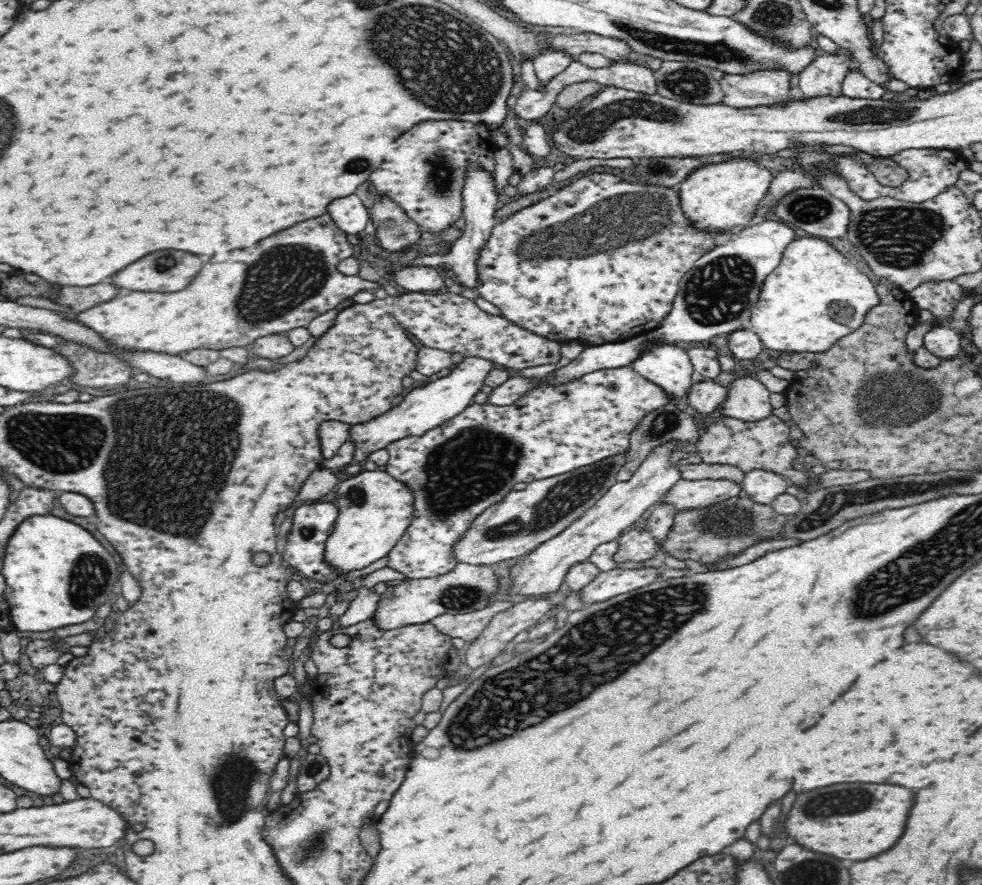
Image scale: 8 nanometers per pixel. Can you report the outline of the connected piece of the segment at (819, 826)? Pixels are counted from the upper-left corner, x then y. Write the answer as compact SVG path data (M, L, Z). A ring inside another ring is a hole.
M834 784L802 792L796 796L792 810L786 816L786 832L794 842L806 850L828 854L840 860L868 860L896 844L900 832L904 832L904 820L908 818L908 808L912 806L912 792L908 788L892 784Z

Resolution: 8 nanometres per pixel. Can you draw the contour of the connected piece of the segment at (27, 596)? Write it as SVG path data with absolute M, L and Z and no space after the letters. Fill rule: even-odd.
M31 516L28 522L18 525L12 538L9 538L1 570L7 584L3 595L10 607L13 629L21 632L46 632L88 622L100 605L112 598L112 588L119 580L120 570L112 554L78 524L56 516Z

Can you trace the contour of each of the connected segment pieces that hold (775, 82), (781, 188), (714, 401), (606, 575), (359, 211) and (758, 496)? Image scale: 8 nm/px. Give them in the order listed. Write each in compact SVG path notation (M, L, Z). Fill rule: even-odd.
M756 71L750 75L724 75L719 80L725 92L723 103L732 108L784 107L798 99L790 93L790 74L786 71Z
M785 169L773 177L771 188L760 204L758 216L759 220L764 219L765 215L772 209L777 201L780 201L784 196L793 192L794 188L804 188L807 185L814 185L810 177L806 176L800 169L794 170Z
M705 379L691 386L687 399L689 407L694 408L698 414L712 414L722 406L728 393L728 387L725 388L714 380Z
M642 567L640 569L612 569L599 572L596 578L578 591L580 599L591 605L601 603L615 596L632 592L658 579L662 569Z
M356 194L332 200L328 204L327 213L336 226L347 235L363 234L370 217L368 209Z
M754 468L745 473L742 485L750 500L770 504L776 497L786 493L790 482L771 469Z

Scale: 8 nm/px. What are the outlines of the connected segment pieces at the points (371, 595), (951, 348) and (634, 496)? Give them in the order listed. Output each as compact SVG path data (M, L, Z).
M360 588L358 596L349 603L346 613L339 617L340 627L353 626L358 622L374 618L378 614L379 602L385 594L374 592L373 588Z
M940 324L924 334L922 346L941 359L962 356L962 336L950 326Z
M671 440L653 450L653 453L634 471L630 480L613 484L582 516L572 522L558 536L543 542L531 553L507 570L512 581L507 590L514 595L546 596L557 592L568 568L576 562L588 561L592 550L600 544L616 541L616 538L633 526L652 506L662 500L663 496L681 479L676 463L669 461L674 449L693 449L686 442Z

